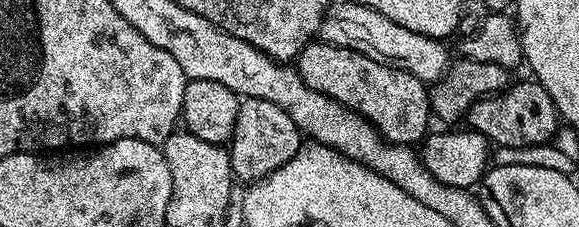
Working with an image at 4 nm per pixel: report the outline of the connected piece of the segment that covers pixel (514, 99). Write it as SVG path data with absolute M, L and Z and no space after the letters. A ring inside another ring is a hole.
M527 78L521 84L509 83L499 94L476 100L466 114L471 131L481 132L496 148L521 148L549 143L558 131L558 113L550 94L535 79Z

